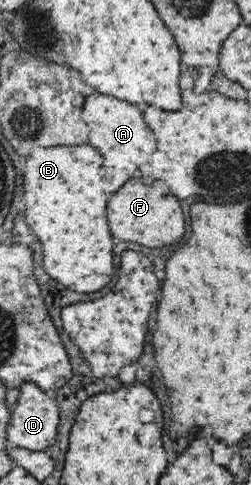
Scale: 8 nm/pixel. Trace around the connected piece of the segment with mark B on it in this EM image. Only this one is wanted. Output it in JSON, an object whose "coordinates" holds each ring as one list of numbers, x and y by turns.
{"coordinates":[[72,146,72,148,36,148,28,160,24,170,24,220,30,230,42,242,42,260,44,270,50,278,64,284,76,292,98,292,104,288,114,274,112,268,112,236,106,220,106,202,104,188,94,168,102,166,102,156,92,146]]}

